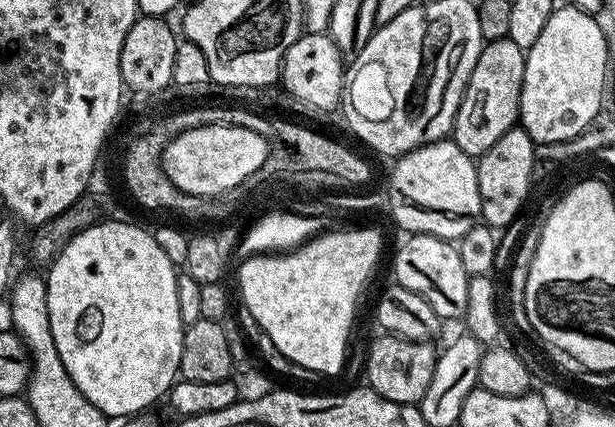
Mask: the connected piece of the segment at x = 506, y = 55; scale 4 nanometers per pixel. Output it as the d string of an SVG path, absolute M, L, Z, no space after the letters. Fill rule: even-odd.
M491 39L483 46L480 57L472 69L472 77L468 77L468 85L464 89L464 97L460 101L460 109L454 118L454 129L452 141L462 152L471 157L484 154L508 129L519 122L518 102L522 92L522 82L524 81L524 65L526 64L526 52L516 45L516 41L511 39Z

